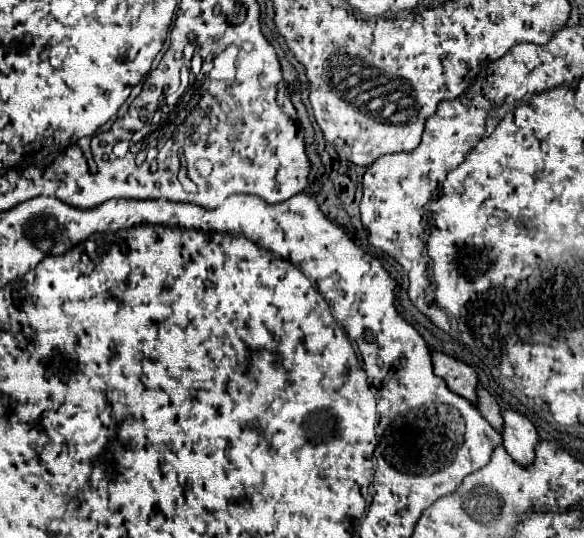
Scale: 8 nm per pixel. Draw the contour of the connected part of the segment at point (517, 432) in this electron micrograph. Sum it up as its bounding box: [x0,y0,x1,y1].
[502,410,540,466]

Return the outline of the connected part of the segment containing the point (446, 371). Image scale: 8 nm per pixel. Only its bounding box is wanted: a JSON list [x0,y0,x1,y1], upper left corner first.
[432,352,478,406]

